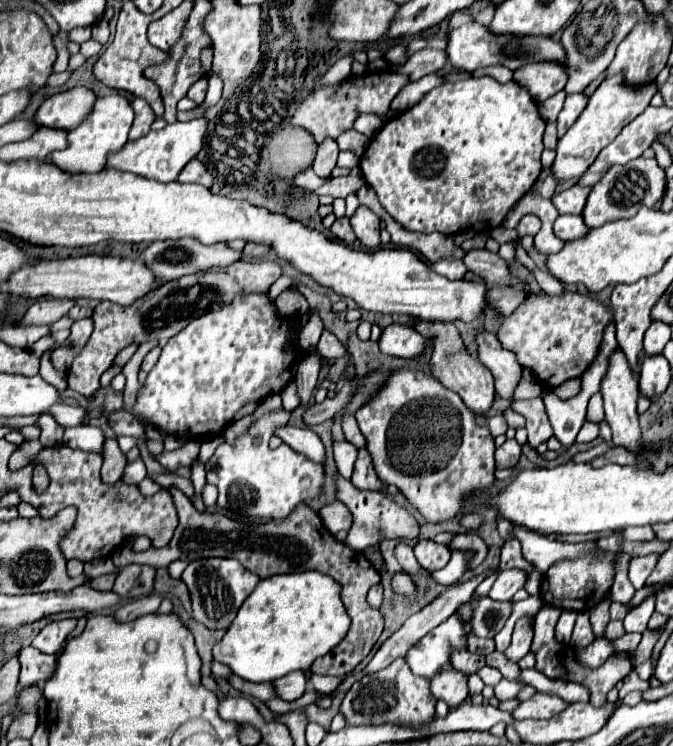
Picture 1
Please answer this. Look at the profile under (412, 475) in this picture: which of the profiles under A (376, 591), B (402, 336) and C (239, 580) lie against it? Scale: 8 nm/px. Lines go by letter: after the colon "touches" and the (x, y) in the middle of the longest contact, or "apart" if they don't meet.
A: apart
B: touches (408, 360)
C: apart

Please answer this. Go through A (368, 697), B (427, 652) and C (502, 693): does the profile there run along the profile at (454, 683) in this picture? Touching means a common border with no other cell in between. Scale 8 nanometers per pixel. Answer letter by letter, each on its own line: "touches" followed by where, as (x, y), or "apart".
A: touches (431, 692)
B: touches (439, 670)
C: apart

